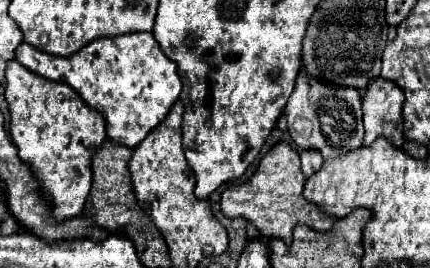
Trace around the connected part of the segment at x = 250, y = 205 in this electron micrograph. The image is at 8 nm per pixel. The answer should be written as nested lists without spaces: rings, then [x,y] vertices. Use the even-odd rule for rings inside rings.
[[[280,141],[262,157],[252,179],[240,185],[232,185],[222,193],[220,209],[226,217],[250,219],[258,227],[260,235],[268,239],[278,237],[286,245],[290,245],[292,229],[296,225],[308,225],[316,231],[330,231],[338,221],[338,217],[330,217],[322,211],[322,207],[306,201],[302,197],[302,187],[304,187],[304,175],[300,169],[300,155],[290,143]]]

